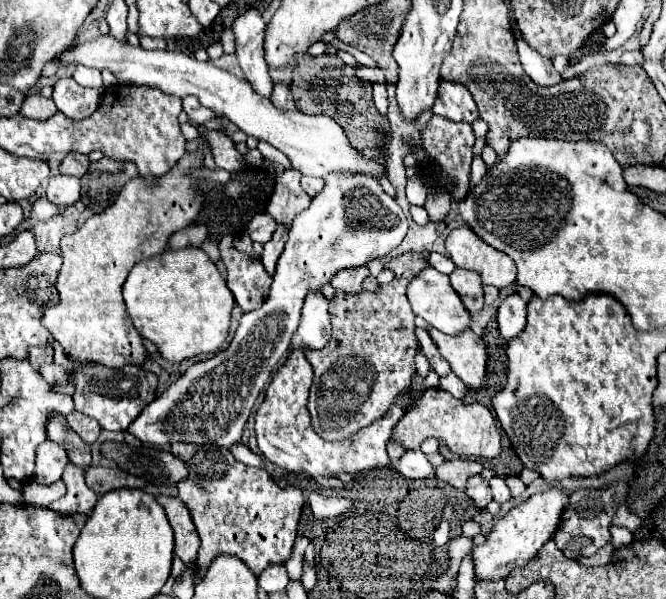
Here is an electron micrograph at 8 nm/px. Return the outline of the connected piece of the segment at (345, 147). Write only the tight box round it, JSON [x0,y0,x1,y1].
[59,36,383,178]

